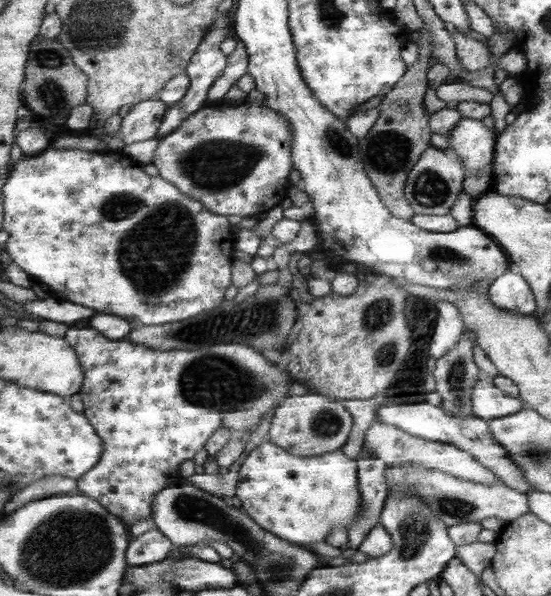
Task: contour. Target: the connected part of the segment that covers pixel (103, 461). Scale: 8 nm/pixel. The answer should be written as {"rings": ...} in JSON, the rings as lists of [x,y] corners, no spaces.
{"rings":[[[69,328],[65,334],[65,338],[75,348],[76,354],[80,358],[80,363],[84,371],[84,385],[79,390],[84,405],[83,415],[87,416],[89,423],[96,428],[97,435],[104,440],[104,450],[100,455],[100,461],[88,471],[87,474],[76,479],[78,490],[83,495],[88,495],[93,499],[98,499],[99,503],[103,504],[112,515],[117,515],[123,523],[128,523],[132,526],[141,520],[152,522],[151,504],[155,495],[171,487],[171,485],[179,485],[179,467],[185,461],[191,461],[201,449],[209,442],[209,439],[221,427],[230,429],[234,435],[239,436],[246,429],[252,429],[259,425],[263,415],[267,411],[272,411],[276,403],[283,402],[291,389],[291,385],[297,382],[292,375],[287,373],[286,368],[275,367],[273,361],[270,360],[267,354],[255,349],[252,345],[243,343],[215,343],[213,345],[201,345],[197,349],[184,350],[153,350],[146,348],[143,344],[134,344],[127,340],[111,340],[108,337],[101,335],[101,332],[89,328]]]}

